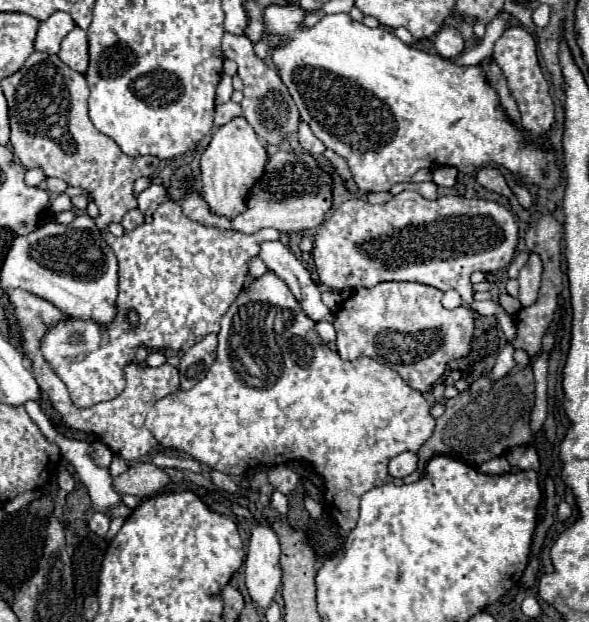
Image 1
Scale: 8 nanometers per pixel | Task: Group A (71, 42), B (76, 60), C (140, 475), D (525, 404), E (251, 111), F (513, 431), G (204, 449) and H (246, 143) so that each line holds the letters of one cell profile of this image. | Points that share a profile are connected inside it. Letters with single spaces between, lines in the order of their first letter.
A B
C
D F
E
G
H

